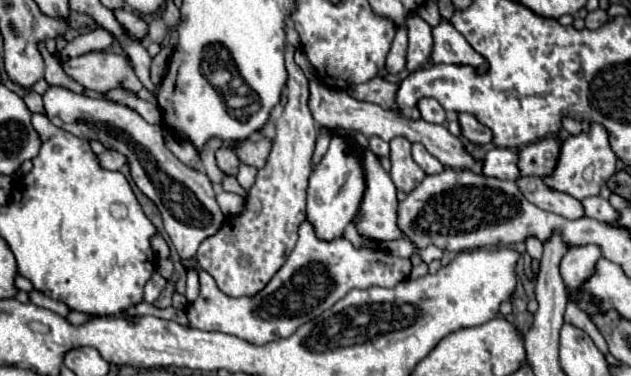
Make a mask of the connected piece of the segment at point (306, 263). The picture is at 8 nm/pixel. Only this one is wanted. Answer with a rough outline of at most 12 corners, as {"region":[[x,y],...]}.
{"region":[[305,220],[271,282],[229,298],[199,270],[189,326],[287,338],[353,288],[395,288],[411,260],[321,240]]}

